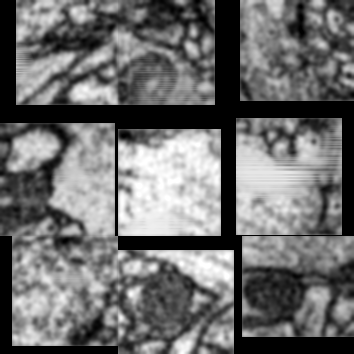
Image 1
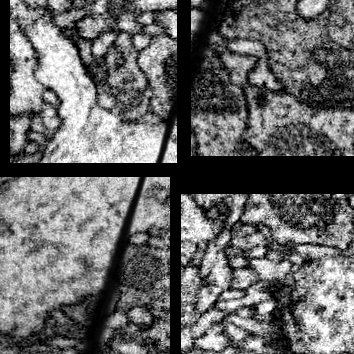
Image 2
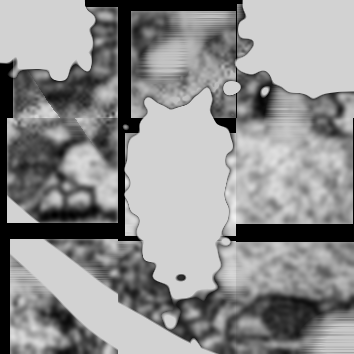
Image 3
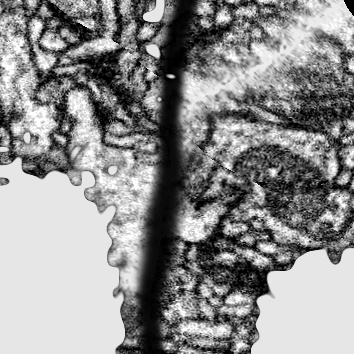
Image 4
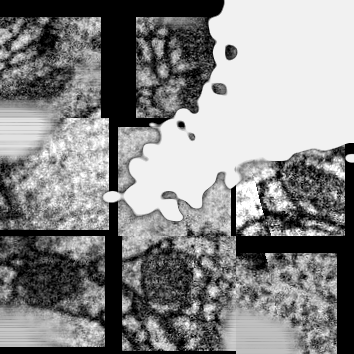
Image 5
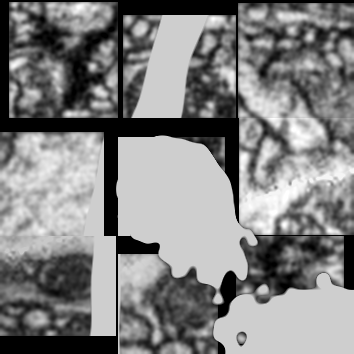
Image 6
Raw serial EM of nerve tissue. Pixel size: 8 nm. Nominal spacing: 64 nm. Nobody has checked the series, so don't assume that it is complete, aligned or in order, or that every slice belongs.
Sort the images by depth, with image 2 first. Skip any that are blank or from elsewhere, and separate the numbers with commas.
2, 4, 6, 3, 1, 5

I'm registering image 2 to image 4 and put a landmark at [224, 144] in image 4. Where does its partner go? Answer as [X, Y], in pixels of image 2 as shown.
[258, 123]

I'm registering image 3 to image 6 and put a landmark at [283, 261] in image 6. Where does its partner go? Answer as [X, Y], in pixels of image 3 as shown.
[81, 254]

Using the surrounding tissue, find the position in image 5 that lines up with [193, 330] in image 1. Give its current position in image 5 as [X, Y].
[137, 301]

